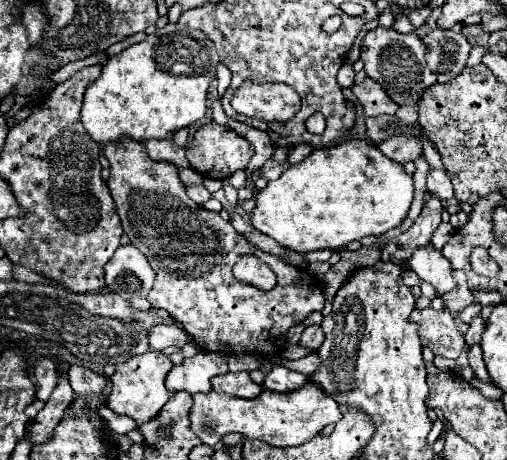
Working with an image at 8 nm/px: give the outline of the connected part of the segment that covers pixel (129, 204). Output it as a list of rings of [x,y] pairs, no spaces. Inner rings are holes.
[[[120,138],[118,142],[106,144],[106,146],[104,146],[104,156],[106,156],[108,162],[110,162],[108,188],[110,188],[110,194],[112,194],[112,198],[114,198],[114,202],[116,202],[116,212],[118,212],[118,216],[120,216],[120,220],[122,220],[124,234],[126,234],[126,236],[130,238],[130,242],[132,242],[132,244],[134,244],[134,246],[136,246],[136,248],[148,258],[152,270],[156,272],[154,286],[152,286],[152,290],[148,292],[146,300],[150,302],[152,308],[164,308],[164,310],[168,310],[170,316],[176,318],[176,320],[182,324],[182,328],[194,338],[194,342],[198,344],[198,348],[202,348],[204,352],[220,352],[220,354],[228,354],[228,356],[230,356],[230,354],[260,354],[260,356],[266,356],[266,358],[270,358],[270,356],[278,356],[278,354],[282,352],[284,344],[286,344],[286,332],[288,332],[294,324],[300,324],[308,314],[312,314],[312,312],[320,312],[320,310],[324,308],[326,298],[324,298],[324,294],[322,294],[322,286],[320,286],[320,282],[318,282],[310,272],[306,272],[306,270],[298,270],[298,268],[286,264],[284,260],[280,260],[280,258],[276,258],[276,256],[264,254],[262,250],[254,248],[254,246],[252,246],[242,234],[238,234],[230,222],[222,220],[222,216],[220,216],[218,212],[210,212],[210,210],[204,210],[202,206],[194,204],[194,202],[188,198],[186,188],[182,186],[182,182],[180,182],[180,178],[178,178],[178,168],[176,168],[174,164],[152,160],[152,158],[146,154],[144,144],[142,144],[142,142],[136,142],[136,140],[132,140],[132,138]],[[244,254],[254,254],[258,260],[262,260],[264,264],[268,264],[268,266],[272,268],[272,272],[274,272],[276,278],[278,278],[278,284],[276,284],[272,290],[264,292],[264,290],[258,290],[258,288],[254,288],[254,286],[242,284],[242,282],[238,282],[238,280],[234,278],[234,274],[232,274],[232,266],[236,264],[238,256],[244,256]]]

